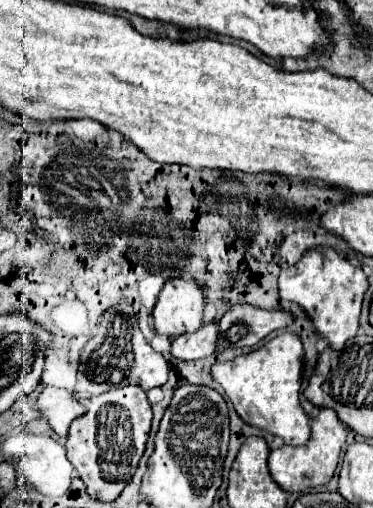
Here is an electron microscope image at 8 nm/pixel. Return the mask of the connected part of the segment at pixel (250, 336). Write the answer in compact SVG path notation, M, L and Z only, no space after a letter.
M232 306L218 322L218 344L226 348L258 346L268 334L288 328L296 322L290 310L260 310L256 306Z

